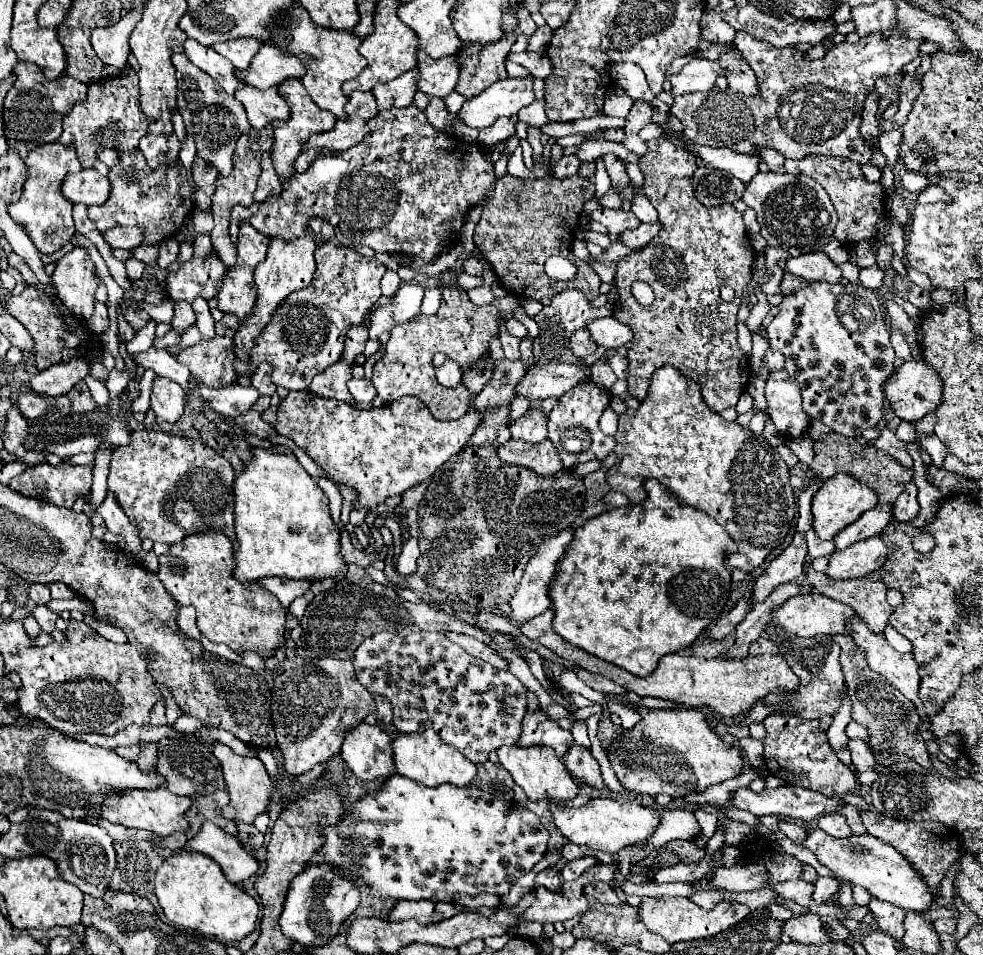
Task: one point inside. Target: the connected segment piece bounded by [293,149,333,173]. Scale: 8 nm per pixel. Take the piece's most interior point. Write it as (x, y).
(302, 164)

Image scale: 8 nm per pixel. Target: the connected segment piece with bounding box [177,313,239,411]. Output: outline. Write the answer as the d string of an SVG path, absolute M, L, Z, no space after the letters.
M231 313L223 315L223 319L215 325L215 337L209 339L209 341L199 341L197 345L191 345L187 349L181 349L177 353L177 361L183 361L183 365L189 367L191 371L191 389L189 389L189 405L197 411L203 411L203 399L199 397L199 389L195 385L195 381L199 383L205 383L209 387L227 387L235 381L235 369L233 369L233 335L235 335L235 329L239 325L239 319Z

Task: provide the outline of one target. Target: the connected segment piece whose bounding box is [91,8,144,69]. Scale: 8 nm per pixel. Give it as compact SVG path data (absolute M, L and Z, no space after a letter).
M143 9L127 12L117 25L95 29L91 33L91 45L105 65L111 65L115 69L123 69L127 65L129 35L135 29L135 25L139 23Z

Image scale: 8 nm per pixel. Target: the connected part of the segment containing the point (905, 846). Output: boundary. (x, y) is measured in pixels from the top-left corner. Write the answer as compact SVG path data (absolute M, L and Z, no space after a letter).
M863 811L861 821L869 835L883 839L885 843L893 845L899 853L903 853L911 861L911 865L915 865L915 869L923 875L923 879L927 881L927 885L931 887L935 897L939 897L939 883L941 883L945 871L949 869L949 865L953 861L957 861L961 857L961 843L953 829L933 823L933 821L897 821L897 819L885 817L877 811Z

